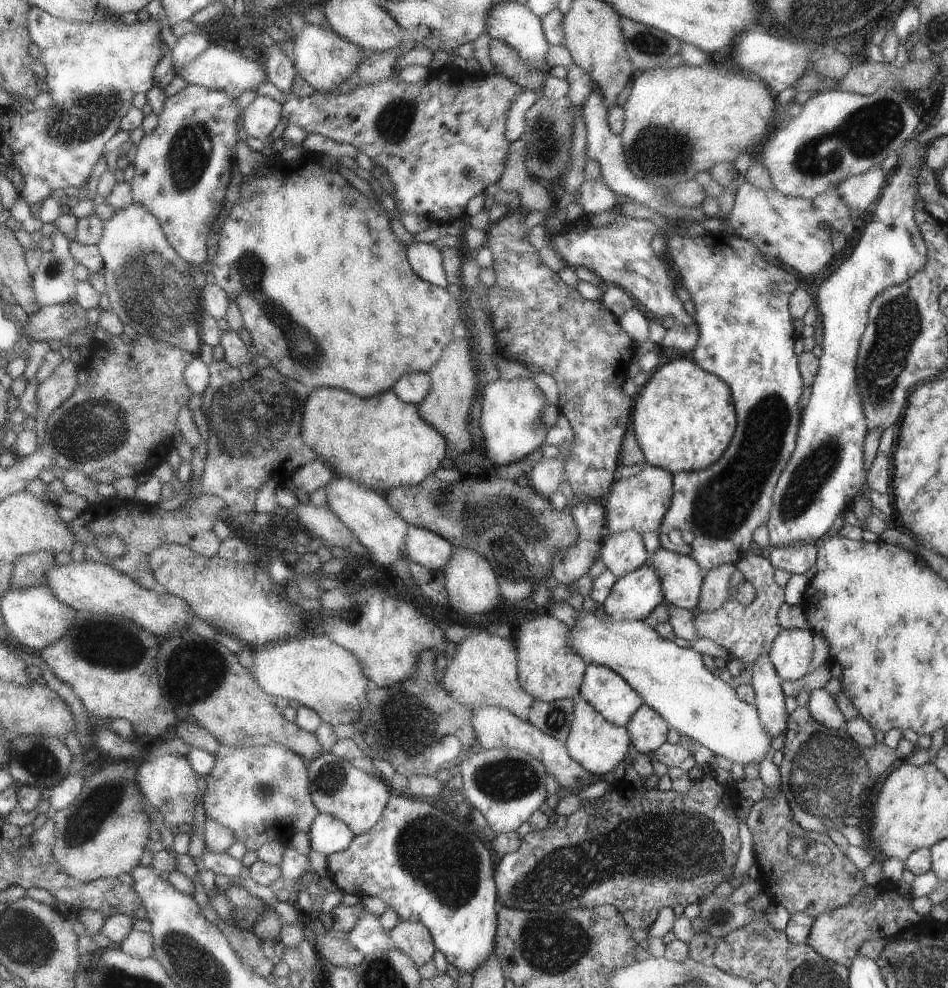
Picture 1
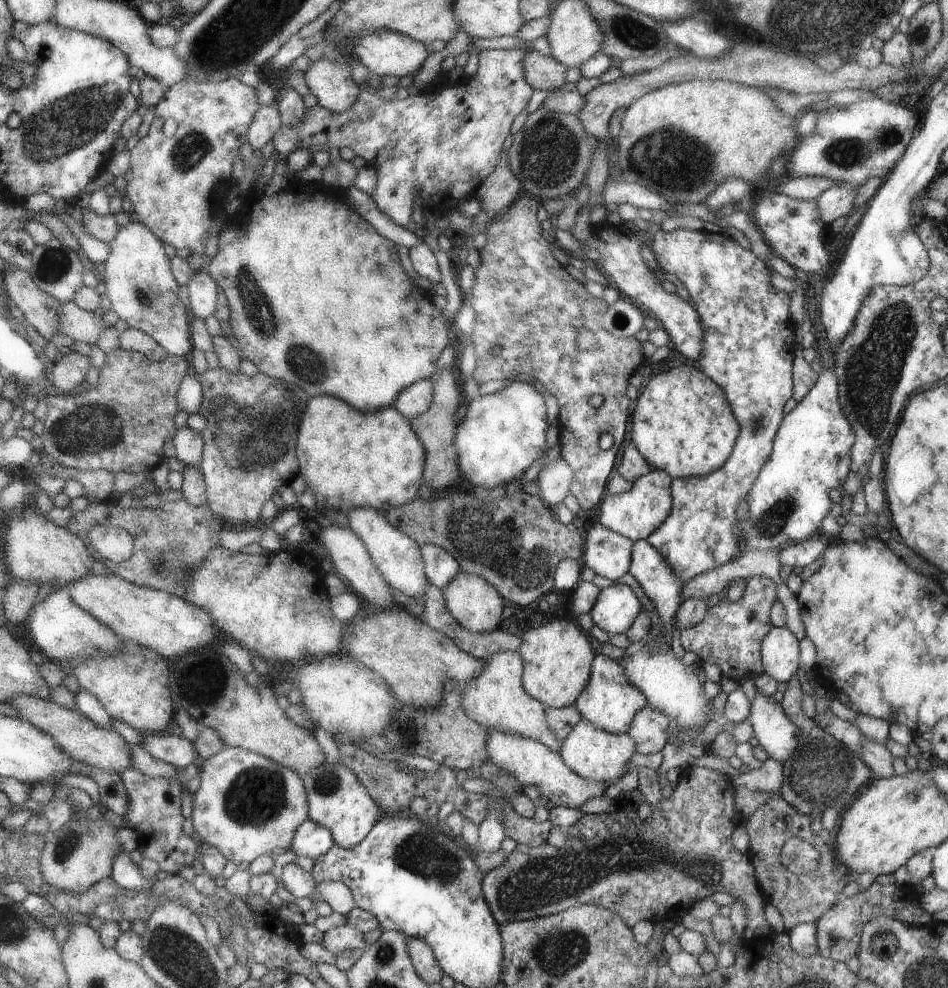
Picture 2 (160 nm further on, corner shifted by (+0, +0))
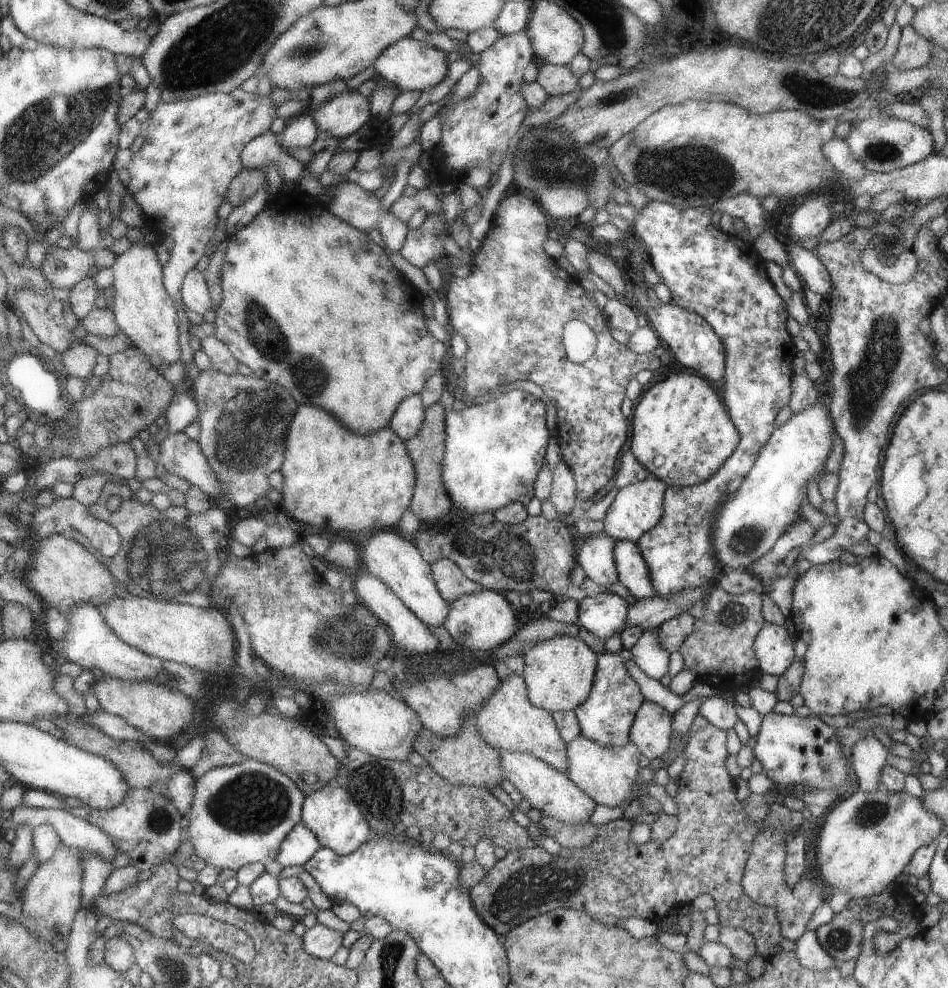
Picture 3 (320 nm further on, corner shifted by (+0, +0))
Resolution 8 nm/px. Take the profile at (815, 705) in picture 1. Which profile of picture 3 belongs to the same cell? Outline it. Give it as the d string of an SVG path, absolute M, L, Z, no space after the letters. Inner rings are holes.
M870 729L867 730L866 738L853 745L851 766L856 773L856 789L874 792L882 786L881 772L887 764L889 753Z

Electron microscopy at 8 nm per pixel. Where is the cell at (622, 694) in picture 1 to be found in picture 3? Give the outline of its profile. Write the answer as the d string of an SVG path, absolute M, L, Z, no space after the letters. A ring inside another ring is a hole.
M618 653L598 654L594 684L588 698L575 708L581 735L603 747L623 747L630 743L629 732L637 710L644 704L641 688L630 676Z

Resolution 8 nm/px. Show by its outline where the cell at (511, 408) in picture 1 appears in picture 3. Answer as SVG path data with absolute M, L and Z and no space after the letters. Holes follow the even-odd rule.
M519 389L510 390L482 406L469 408L459 404L446 409L442 480L451 503L469 517L494 513L510 502L520 502L526 506L535 496L535 482L545 464L548 440L552 434L551 414L547 406L540 399Z

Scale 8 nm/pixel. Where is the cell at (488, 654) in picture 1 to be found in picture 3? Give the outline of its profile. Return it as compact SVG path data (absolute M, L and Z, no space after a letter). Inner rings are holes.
M511 674L493 696L476 714L480 736L494 748L503 751L527 753L555 768L558 772L567 772L567 742L561 737L553 716L546 709L535 707L527 697L524 677Z

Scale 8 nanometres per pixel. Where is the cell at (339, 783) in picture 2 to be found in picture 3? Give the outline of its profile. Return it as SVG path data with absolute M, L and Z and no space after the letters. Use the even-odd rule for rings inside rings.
M331 784L305 796L304 818L301 823L313 829L322 847L329 848L339 855L351 855L362 844L375 837L375 832L369 827L369 821L365 819L364 813L349 791Z

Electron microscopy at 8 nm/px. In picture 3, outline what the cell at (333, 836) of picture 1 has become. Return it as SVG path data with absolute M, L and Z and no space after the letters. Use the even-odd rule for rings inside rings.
M301 822L289 832L278 849L276 860L285 866L302 866L321 847L317 835Z

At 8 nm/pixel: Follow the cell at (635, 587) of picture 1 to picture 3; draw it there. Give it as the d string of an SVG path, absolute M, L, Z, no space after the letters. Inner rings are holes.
M608 592L581 597L576 624L598 638L609 638L626 628L628 604L628 599Z

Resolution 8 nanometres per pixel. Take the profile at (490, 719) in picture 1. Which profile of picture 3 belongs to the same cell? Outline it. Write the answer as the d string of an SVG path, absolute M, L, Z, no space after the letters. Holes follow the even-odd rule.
M503 751L501 753L502 768L506 778L518 788L524 800L530 802L531 808L540 810L542 817L558 819L567 825L589 822L594 807L597 805L581 788L578 788L565 773L558 772L534 755L527 753Z

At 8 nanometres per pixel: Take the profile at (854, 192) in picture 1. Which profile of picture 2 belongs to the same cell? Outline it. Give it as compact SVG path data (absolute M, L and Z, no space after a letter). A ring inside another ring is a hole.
M851 185L832 187L824 191L816 200L816 206L820 220L828 224L840 216L849 216L854 212L853 202L858 188Z

